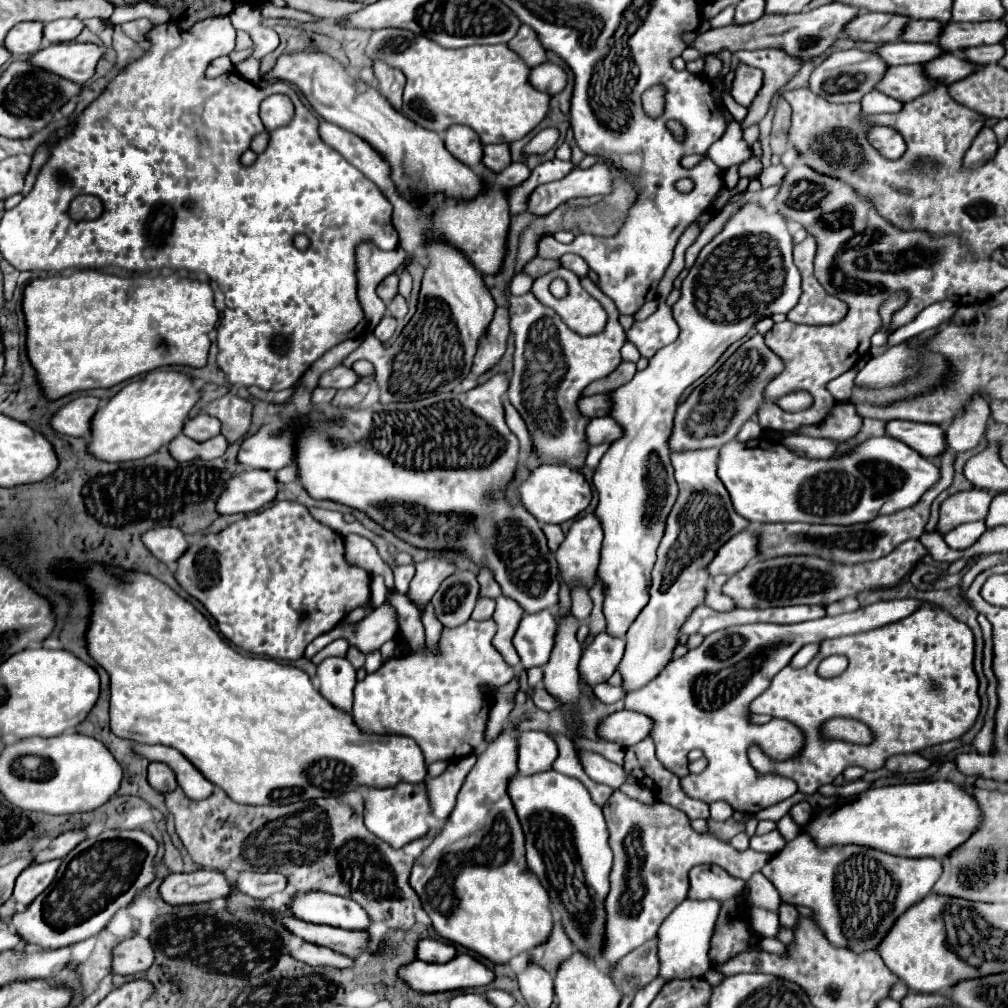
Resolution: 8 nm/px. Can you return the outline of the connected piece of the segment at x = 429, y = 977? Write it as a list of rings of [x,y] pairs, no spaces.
[[[456,954],[444,964],[428,964],[420,960],[408,962],[398,968],[398,978],[414,992],[434,994],[486,986],[494,980],[494,974],[470,954]]]

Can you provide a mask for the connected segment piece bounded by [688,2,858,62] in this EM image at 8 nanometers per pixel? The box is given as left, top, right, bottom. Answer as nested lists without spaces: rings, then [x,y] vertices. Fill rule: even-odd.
[[[830,2],[816,10],[806,10],[800,14],[786,14],[786,16],[762,16],[758,22],[738,26],[730,24],[724,28],[708,30],[698,34],[688,46],[696,48],[700,54],[720,54],[722,50],[736,52],[736,50],[756,50],[756,48],[782,48],[784,52],[798,56],[802,62],[810,60],[812,56],[820,56],[828,50],[828,46],[842,36],[842,26],[858,16],[858,8],[850,8],[840,2]]]

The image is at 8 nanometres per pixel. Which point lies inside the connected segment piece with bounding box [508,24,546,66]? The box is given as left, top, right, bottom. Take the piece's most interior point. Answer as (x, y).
(525, 44)

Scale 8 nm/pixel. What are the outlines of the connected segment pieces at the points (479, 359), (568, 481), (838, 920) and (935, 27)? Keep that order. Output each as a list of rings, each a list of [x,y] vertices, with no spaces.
[[[500,306],[496,308],[496,314],[488,326],[488,332],[480,338],[476,356],[474,356],[474,366],[472,372],[478,376],[482,372],[486,372],[488,368],[492,368],[504,354],[506,350],[506,338],[510,334],[508,328],[508,308]]]
[[[542,464],[534,468],[518,488],[522,506],[538,520],[538,522],[550,522],[550,524],[562,524],[566,520],[576,518],[592,500],[592,490],[586,478],[566,464]]]
[[[800,832],[792,842],[786,844],[782,852],[774,854],[768,860],[768,864],[762,868],[762,874],[774,884],[782,902],[792,906],[808,906],[812,910],[812,920],[824,932],[828,942],[838,948],[848,948],[856,954],[862,954],[868,950],[878,950],[900,914],[904,914],[908,908],[912,908],[912,904],[918,904],[930,894],[932,886],[942,874],[942,864],[936,858],[900,858],[860,846],[834,846],[822,850],[812,842],[808,834]]]
[[[912,20],[902,32],[904,42],[934,42],[940,34],[942,24],[936,20]]]

